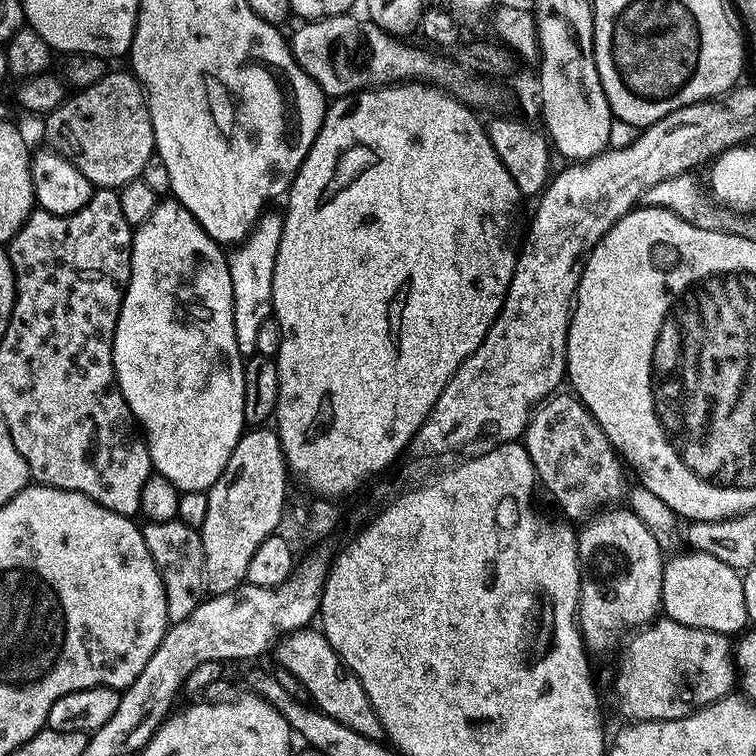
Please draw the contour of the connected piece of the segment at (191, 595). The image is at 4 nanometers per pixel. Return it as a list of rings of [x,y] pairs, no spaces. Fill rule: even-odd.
[[[181,520],[166,522],[148,522],[142,528],[146,550],[150,550],[150,558],[154,558],[154,566],[162,576],[162,586],[166,594],[166,614],[169,625],[182,622],[182,618],[190,618],[194,610],[206,598],[204,586],[204,551],[199,531],[186,526]]]

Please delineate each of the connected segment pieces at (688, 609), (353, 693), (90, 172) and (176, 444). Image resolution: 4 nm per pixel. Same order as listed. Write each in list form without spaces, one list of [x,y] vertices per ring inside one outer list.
[[[688,550],[685,556],[667,561],[662,574],[662,612],[665,617],[691,628],[721,632],[731,637],[749,627],[744,578],[739,571],[703,551]]]
[[[309,626],[281,635],[279,639],[274,644],[278,662],[276,664],[281,669],[289,671],[301,683],[307,699],[321,712],[350,730],[368,739],[379,741],[382,736],[380,719],[370,706],[370,698],[366,698],[366,690],[362,690],[358,678],[345,668],[343,660],[330,646],[323,631]]]
[[[108,70],[94,86],[72,95],[43,117],[47,147],[82,170],[97,189],[119,190],[126,182],[140,179],[142,166],[156,150],[148,97],[140,81],[131,71]]]
[[[164,198],[157,203],[150,218],[142,222],[132,233],[132,273],[128,287],[124,290],[124,301],[118,314],[116,333],[112,343],[112,365],[116,371],[114,377],[118,390],[126,398],[135,423],[142,429],[152,459],[152,467],[159,475],[180,489],[181,492],[207,492],[222,474],[234,446],[244,435],[244,362],[234,330],[234,298],[232,297],[232,279],[228,269],[228,256],[225,249],[209,238],[204,227],[194,219],[190,210],[186,210],[175,198]]]

